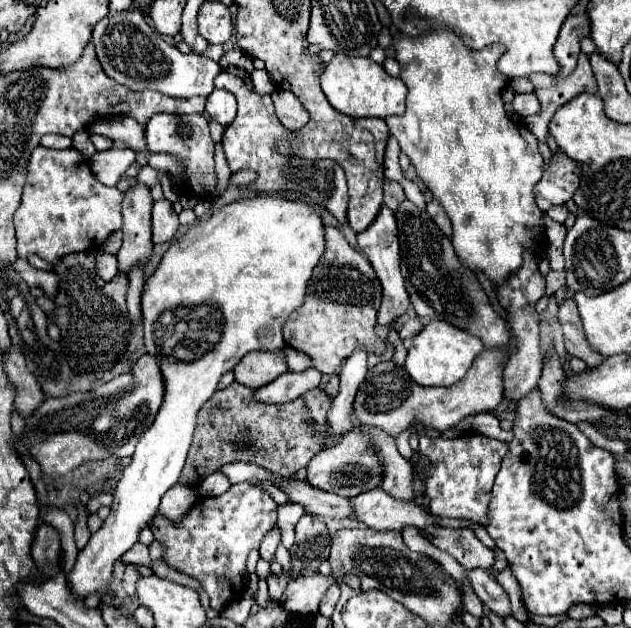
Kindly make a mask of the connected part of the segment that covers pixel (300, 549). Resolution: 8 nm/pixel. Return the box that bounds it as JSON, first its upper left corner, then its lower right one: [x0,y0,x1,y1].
[287,515,331,579]

